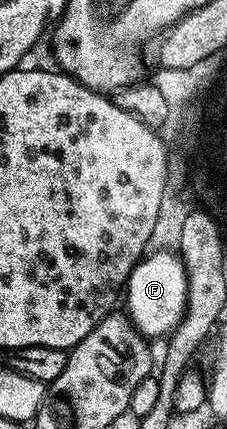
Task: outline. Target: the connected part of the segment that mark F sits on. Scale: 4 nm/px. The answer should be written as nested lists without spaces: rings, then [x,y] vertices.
[[[175,251],[154,252],[145,255],[130,274],[126,285],[126,312],[145,337],[164,338],[173,332],[184,316],[184,307],[188,301],[188,275],[184,269],[184,261]]]

